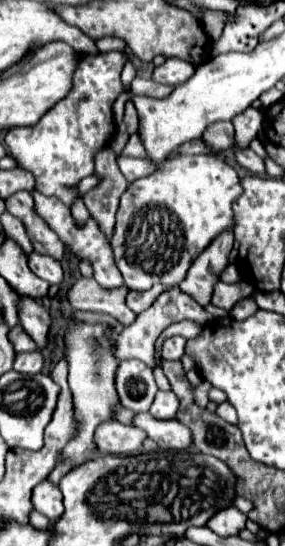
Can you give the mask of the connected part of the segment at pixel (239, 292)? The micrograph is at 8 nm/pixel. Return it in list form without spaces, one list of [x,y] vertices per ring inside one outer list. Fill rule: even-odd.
[[[216,282],[214,284],[214,294],[212,294],[212,304],[230,310],[238,300],[250,296],[252,288],[246,282],[236,282],[236,284],[224,284]]]

